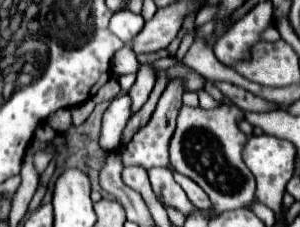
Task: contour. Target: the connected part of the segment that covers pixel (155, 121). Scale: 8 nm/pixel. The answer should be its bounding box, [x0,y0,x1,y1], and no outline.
[121,80,183,168]

